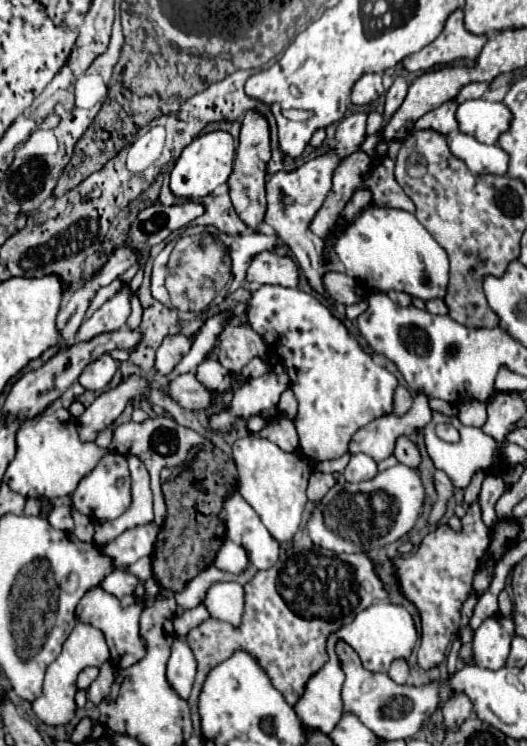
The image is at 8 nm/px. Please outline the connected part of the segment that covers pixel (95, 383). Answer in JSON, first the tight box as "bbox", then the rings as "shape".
{"bbox":[78,354,118,390],"shape":[[[104,354],[104,356],[100,356],[98,360],[94,360],[92,364],[88,364],[84,368],[84,372],[80,374],[78,382],[86,390],[104,390],[106,384],[112,380],[116,370],[118,370],[116,360],[110,354]]]}

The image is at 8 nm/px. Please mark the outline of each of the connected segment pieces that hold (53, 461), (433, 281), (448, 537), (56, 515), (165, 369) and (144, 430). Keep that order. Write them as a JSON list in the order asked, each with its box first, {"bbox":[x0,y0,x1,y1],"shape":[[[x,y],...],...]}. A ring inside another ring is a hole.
[{"bbox":[4,406,108,500],"shape":[[[64,406],[46,410],[38,422],[24,422],[16,432],[16,456],[8,464],[4,484],[24,498],[56,500],[72,496],[78,482],[98,464],[108,450],[98,448],[94,442],[80,442],[76,432],[76,418]]]},{"bbox":[334,206,448,302],"shape":[[[370,206],[366,208],[352,224],[346,226],[346,230],[336,238],[334,252],[338,254],[340,262],[346,268],[346,274],[364,284],[370,290],[380,292],[406,292],[414,298],[420,298],[424,302],[434,298],[444,298],[446,286],[448,286],[448,256],[444,248],[430,236],[430,232],[416,220],[414,214],[396,210],[396,208],[378,208]]]},{"bbox":[392,502,490,668],"shape":[[[474,502],[468,506],[466,516],[462,518],[462,530],[454,532],[448,524],[438,524],[420,544],[418,552],[404,558],[392,558],[396,568],[400,592],[418,608],[422,622],[422,638],[418,650],[418,664],[422,668],[434,668],[444,660],[446,646],[452,642],[460,628],[460,608],[472,592],[472,578],[478,568],[478,560],[484,556],[490,536],[486,536],[486,524],[482,522],[480,504]],[[480,526],[480,534],[476,528]]]},{"bbox":[48,506,74,532],"shape":[[[56,506],[50,514],[48,514],[48,522],[56,528],[56,530],[64,530],[64,532],[72,532],[74,530],[74,522],[70,516],[68,506]]]},{"bbox":[154,334,192,376],"shape":[[[170,334],[164,338],[162,346],[156,352],[156,362],[154,362],[154,370],[160,376],[168,376],[174,366],[180,362],[180,358],[190,350],[192,344],[192,336],[180,336],[180,334]]]},{"bbox":[112,416,202,526],"shape":[[[158,416],[158,418],[150,418],[146,422],[126,422],[126,424],[120,424],[116,426],[114,430],[114,440],[112,440],[112,450],[120,452],[120,454],[134,454],[138,456],[144,466],[148,468],[150,472],[150,478],[152,478],[152,494],[154,494],[154,524],[160,526],[164,524],[164,516],[166,516],[166,506],[164,506],[164,498],[162,498],[162,490],[160,490],[160,470],[170,466],[180,466],[184,460],[186,460],[186,454],[188,450],[194,446],[194,444],[202,444],[202,438],[198,432],[190,430],[190,428],[184,428],[180,424],[176,424],[172,418],[168,416]]]}]

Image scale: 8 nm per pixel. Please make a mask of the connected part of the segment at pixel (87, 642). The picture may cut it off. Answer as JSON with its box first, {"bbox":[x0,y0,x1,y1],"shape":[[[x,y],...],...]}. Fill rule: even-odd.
{"bbox":[32,622,110,726],"shape":[[[78,622],[76,628],[72,630],[72,634],[68,636],[68,640],[64,642],[60,656],[46,670],[42,696],[32,702],[32,708],[34,708],[36,716],[48,726],[68,724],[76,714],[74,694],[76,694],[76,676],[78,676],[78,672],[84,670],[86,666],[102,666],[108,658],[110,658],[110,652],[108,652],[108,644],[104,640],[104,634],[98,628],[92,628],[90,624],[80,624]]]}

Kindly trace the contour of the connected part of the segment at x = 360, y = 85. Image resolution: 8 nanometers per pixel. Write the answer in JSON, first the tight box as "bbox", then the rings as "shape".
{"bbox":[352,74,384,104],"shape":[[[364,74],[352,88],[354,104],[370,104],[384,92],[382,74]]]}

